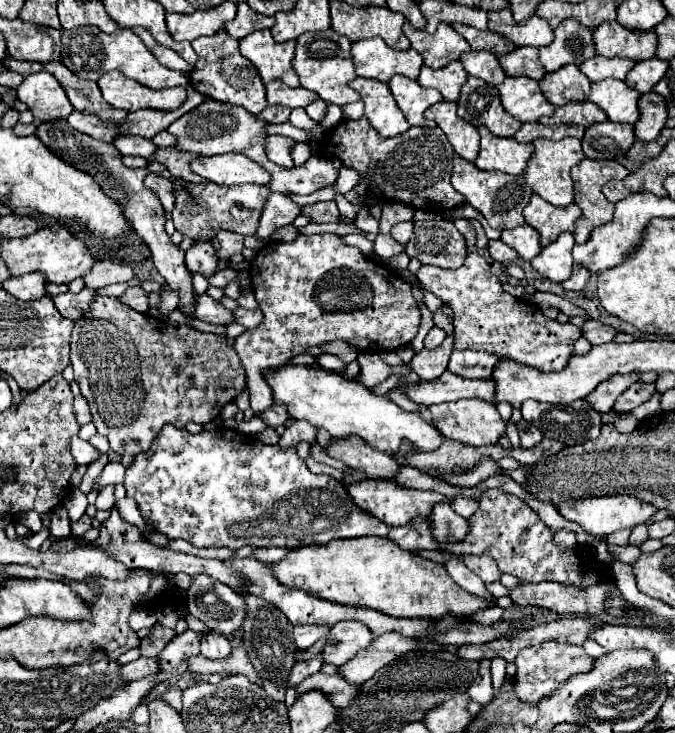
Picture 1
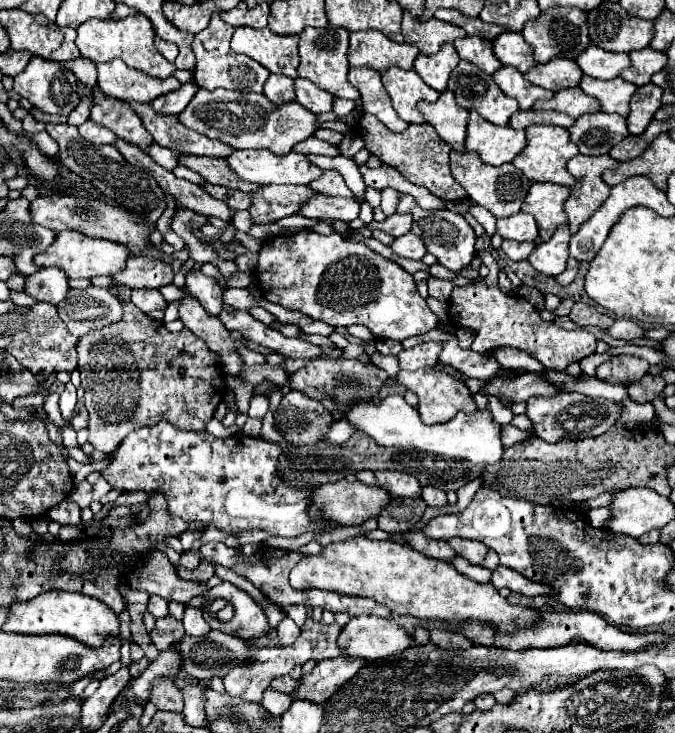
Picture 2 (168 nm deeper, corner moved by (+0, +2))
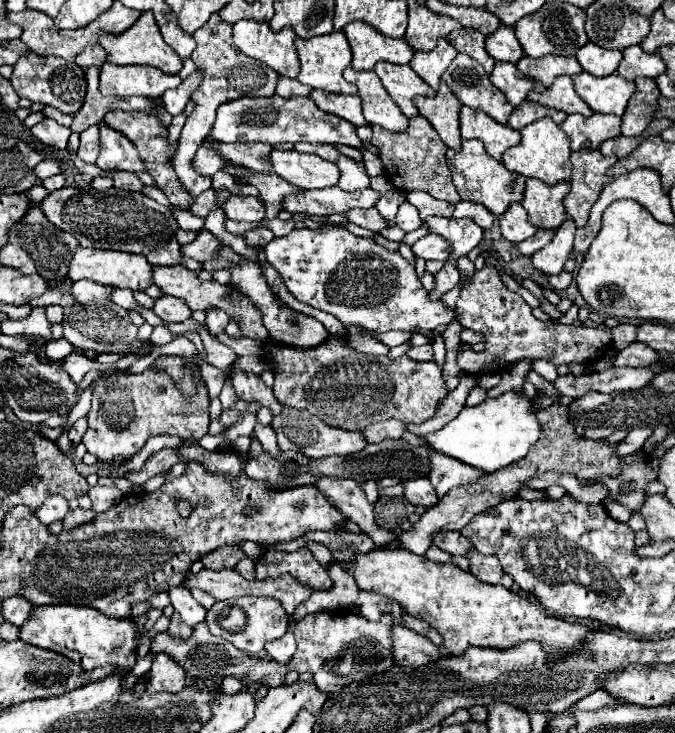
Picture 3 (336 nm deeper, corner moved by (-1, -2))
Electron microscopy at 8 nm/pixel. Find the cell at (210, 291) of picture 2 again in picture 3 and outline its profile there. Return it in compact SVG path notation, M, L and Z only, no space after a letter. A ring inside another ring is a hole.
M209 310L207 312L207 322L205 324L207 324L207 328L213 336L221 334L225 330L227 322L229 322L229 316L225 316L225 312L221 312L221 310Z

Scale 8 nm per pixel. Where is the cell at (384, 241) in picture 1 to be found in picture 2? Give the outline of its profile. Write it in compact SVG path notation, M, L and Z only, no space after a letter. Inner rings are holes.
M408 232L400 238L396 238L392 244L390 244L390 250L396 254L396 256L402 256L402 258L412 258L412 260L422 260L422 256L426 254L426 248L422 244L422 240Z

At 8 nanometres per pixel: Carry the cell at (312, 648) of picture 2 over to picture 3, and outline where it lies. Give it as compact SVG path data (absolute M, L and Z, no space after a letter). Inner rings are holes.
M315 612L307 614L297 622L297 652L289 660L287 668L297 670L299 674L311 672L317 676L317 688L323 692L339 692L343 686L349 684L347 676L339 674L339 660L341 652L351 648L353 656L353 668L351 668L351 680L363 680L367 676L373 676L377 672L387 670L393 666L393 630L395 622L391 614L383 614L377 622L371 622L355 612Z

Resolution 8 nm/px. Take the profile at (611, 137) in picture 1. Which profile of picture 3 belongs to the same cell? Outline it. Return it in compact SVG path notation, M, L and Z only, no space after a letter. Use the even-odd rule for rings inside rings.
M569 114L559 128L567 134L571 140L571 150L581 150L585 142L591 144L591 148L599 148L601 142L619 136L621 118L611 114L593 114L589 118L581 114Z

